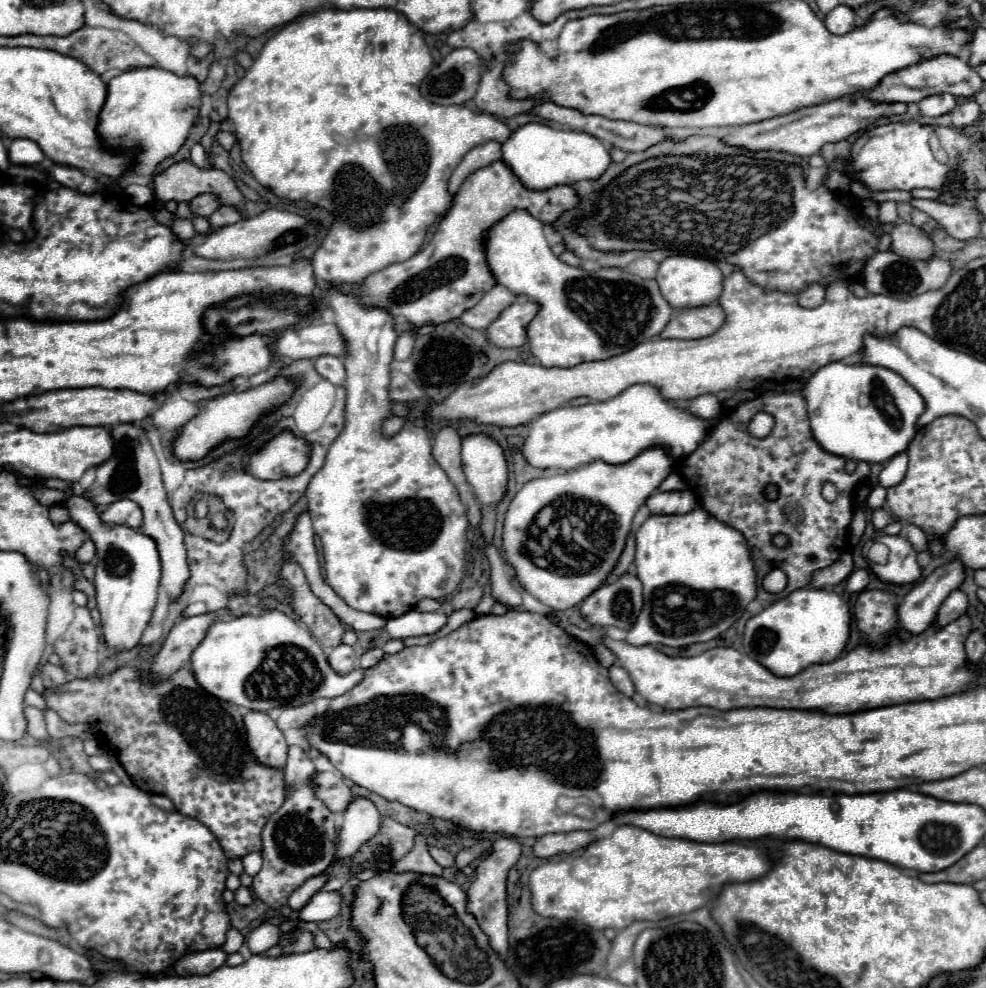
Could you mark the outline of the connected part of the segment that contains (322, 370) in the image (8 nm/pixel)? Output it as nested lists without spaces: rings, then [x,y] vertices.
[[[322,355],[322,357],[316,359],[314,365],[316,365],[316,371],[318,371],[324,379],[332,381],[334,385],[344,385],[344,381],[346,381],[346,371],[344,371],[344,363],[342,363],[340,357]]]

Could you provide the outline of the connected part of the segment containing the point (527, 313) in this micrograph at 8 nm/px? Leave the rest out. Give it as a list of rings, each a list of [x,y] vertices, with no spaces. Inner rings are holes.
[[[520,299],[506,307],[496,321],[486,327],[486,341],[494,347],[522,347],[526,343],[524,325],[536,315],[536,303]]]

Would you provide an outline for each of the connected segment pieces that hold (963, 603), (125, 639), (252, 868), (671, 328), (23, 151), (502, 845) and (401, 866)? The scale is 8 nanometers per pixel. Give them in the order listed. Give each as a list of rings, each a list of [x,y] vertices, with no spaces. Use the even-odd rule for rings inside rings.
[[[960,589],[952,591],[938,609],[938,623],[948,625],[948,621],[954,621],[956,617],[964,615],[966,607],[968,607],[968,597]]]
[[[76,495],[70,497],[68,511],[70,519],[76,525],[80,525],[96,545],[98,563],[94,575],[94,587],[96,587],[98,611],[102,615],[102,633],[106,645],[116,647],[120,651],[132,649],[138,645],[156,607],[158,583],[162,573],[156,543],[148,535],[132,527],[106,525],[98,515],[96,505],[88,497],[76,497]]]
[[[248,853],[242,857],[242,865],[244,865],[244,871],[248,875],[256,875],[260,871],[260,865],[262,865],[262,857],[260,853]]]
[[[718,303],[696,307],[696,309],[680,309],[674,311],[670,323],[660,333],[664,339],[702,339],[720,329],[726,321],[724,309]]]
[[[16,139],[8,147],[8,157],[14,165],[38,165],[44,159],[44,153],[34,141]]]
[[[500,837],[492,843],[490,853],[480,861],[480,865],[476,867],[476,877],[470,883],[466,895],[468,895],[468,903],[466,909],[468,913],[474,915],[474,919],[478,921],[480,929],[488,935],[488,943],[490,947],[498,953],[498,957],[502,961],[508,959],[508,927],[506,927],[506,919],[508,919],[508,907],[506,907],[506,875],[508,869],[518,861],[522,853],[522,845],[516,839],[510,837]]]
[[[416,835],[412,851],[406,857],[398,859],[390,867],[390,871],[392,873],[408,873],[408,871],[412,871],[421,874],[440,875],[442,867],[436,865],[436,861],[430,857],[428,845],[426,845],[426,837],[424,835]]]

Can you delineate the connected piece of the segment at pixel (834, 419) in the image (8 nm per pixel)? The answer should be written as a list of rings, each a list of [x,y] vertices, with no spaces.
[[[834,361],[820,367],[800,391],[808,405],[808,417],[816,441],[820,441],[820,445],[824,445],[830,453],[868,463],[884,463],[906,451],[908,443],[916,435],[916,421],[924,413],[924,399],[920,393],[898,373],[878,365],[844,365]]]

